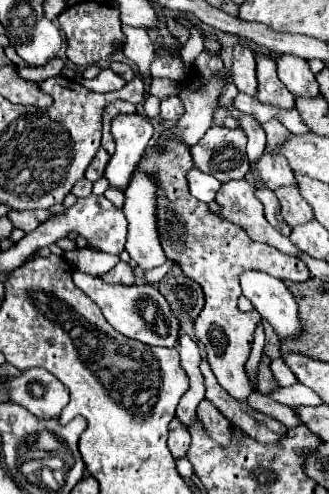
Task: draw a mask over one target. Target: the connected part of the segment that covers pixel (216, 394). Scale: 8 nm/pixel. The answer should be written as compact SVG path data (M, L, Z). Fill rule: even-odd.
M206 359L200 363L200 371L204 375L204 385L206 385L206 399L212 401L234 425L238 425L242 431L246 431L252 439L258 443L276 443L288 435L288 429L284 423L278 419L264 415L250 405L238 405L216 381L210 365Z

